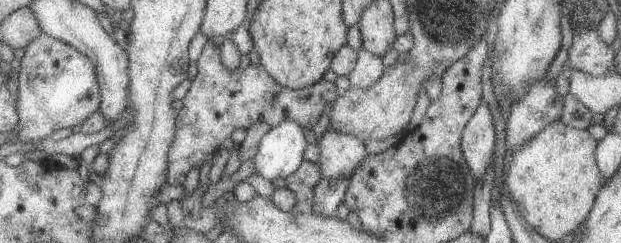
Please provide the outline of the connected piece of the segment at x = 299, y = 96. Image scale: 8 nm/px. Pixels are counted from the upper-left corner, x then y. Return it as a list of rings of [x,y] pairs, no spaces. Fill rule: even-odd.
[[[209,40],[197,60],[198,74],[191,80],[191,87],[183,99],[183,108],[177,111],[177,123],[168,153],[167,183],[172,186],[184,184],[186,174],[192,168],[206,164],[218,146],[230,138],[236,128],[247,129],[255,122],[275,127],[283,119],[301,124],[309,133],[326,106],[332,106],[340,95],[333,82],[319,80],[302,88],[283,87],[260,65],[245,70],[229,68],[221,59],[221,48]]]

